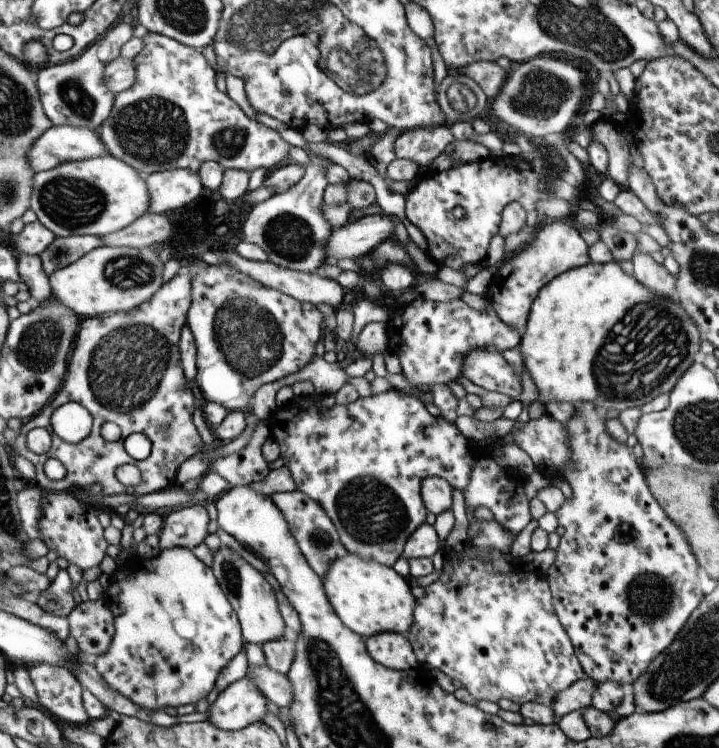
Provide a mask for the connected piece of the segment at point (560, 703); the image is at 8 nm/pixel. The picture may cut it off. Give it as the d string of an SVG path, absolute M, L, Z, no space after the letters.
M586 676L584 679L572 684L568 690L558 692L558 694L556 694L556 700L552 702L551 706L555 710L555 715L560 718L564 716L564 714L574 712L574 710L589 707L592 702L592 694L594 694L596 684L598 684L598 682Z

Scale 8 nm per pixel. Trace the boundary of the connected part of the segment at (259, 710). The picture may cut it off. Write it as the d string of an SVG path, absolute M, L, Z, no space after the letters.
M246 675L244 679L228 685L227 688L218 693L214 704L210 704L206 710L206 721L220 730L237 731L246 728L252 722L260 722L266 716L266 712L268 712L268 700Z

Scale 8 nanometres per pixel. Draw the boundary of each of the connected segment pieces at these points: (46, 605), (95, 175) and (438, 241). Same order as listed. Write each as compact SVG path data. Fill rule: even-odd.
M60 570L51 585L39 593L39 600L36 604L44 611L53 613L54 616L66 618L77 605L72 595L73 590L74 582L70 574L67 570Z
M111 154L66 162L34 176L31 210L55 237L114 233L149 213L150 206L146 176Z
M504 156L498 158L488 158L479 162L462 163L453 165L445 172L436 172L430 169L424 176L418 172L418 182L404 196L406 198L405 214L412 225L418 227L426 237L428 250L426 251L431 260L440 267L450 269L460 269L467 264L484 264L487 259L487 250L494 236L499 234L504 208L512 202L518 202L526 212L526 221L519 232L505 237L505 256L506 258L516 254L520 249L530 243L537 232L536 220L537 212L536 201L541 197L541 182L545 176L538 178L538 172L534 170L532 162L526 162L519 157ZM455 207L464 210L462 219L455 218L453 211Z

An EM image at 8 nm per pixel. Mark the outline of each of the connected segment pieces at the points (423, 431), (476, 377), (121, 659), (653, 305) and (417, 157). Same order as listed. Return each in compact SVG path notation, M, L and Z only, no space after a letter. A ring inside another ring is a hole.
M395 388L386 393L374 394L368 398L358 398L355 402L342 405L334 404L332 408L326 408L322 404L324 396L316 397L304 396L294 399L287 406L276 407L272 410L270 417L265 421L265 424L272 432L271 436L279 445L281 456L284 459L284 466L290 472L291 478L294 480L296 490L306 494L306 497L312 498L318 505L328 514L330 520L334 524L339 535L341 544L347 549L348 553L360 556L362 559L373 559L375 562L382 565L392 567L394 563L402 557L406 542L410 536L426 522L427 509L423 504L420 484L424 478L441 477L445 479L454 490L463 492L467 486L471 474L472 466L480 461L482 457L486 457L486 453L479 449L479 445L468 440L454 423L447 422L441 417L434 417L426 409L419 398L414 398L406 395L402 391L397 391Z
M473 349L463 357L462 376L487 391L503 393L517 400L522 393L520 376L504 356L488 349Z
M164 549L150 560L132 554L112 575L104 600L115 619L115 634L108 652L96 657L93 666L106 686L112 686L144 710L196 705L215 688L220 672L240 652L243 637L238 616L210 566L198 560L190 549Z
M592 263L571 269L547 283L532 304L526 331L521 334L520 350L526 368L546 404L551 401L580 404L592 402L604 411L641 407L658 394L670 394L679 379L702 356L701 335L694 320L674 298L650 292L618 263ZM650 314L658 324L650 330Z
M448 124L403 131L394 142L397 159L409 159L419 167L430 168L432 161L455 140Z

